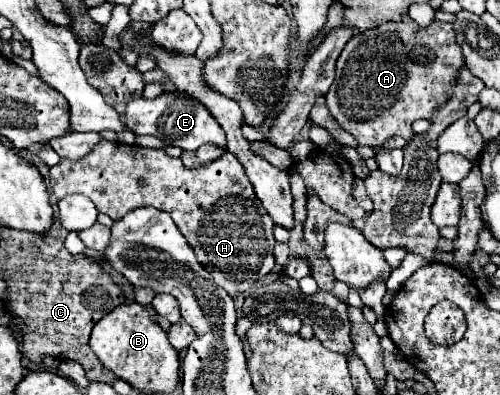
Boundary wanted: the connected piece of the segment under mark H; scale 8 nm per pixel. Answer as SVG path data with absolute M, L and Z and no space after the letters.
M98 142L90 154L84 158L72 162L72 160L60 160L54 168L50 168L50 184L56 194L56 198L64 198L68 194L84 194L88 196L98 212L108 214L112 220L120 220L124 214L128 214L134 208L140 206L158 206L158 210L164 210L172 216L178 230L184 234L184 238L190 242L198 262L210 270L214 282L222 286L230 296L236 296L240 292L246 292L260 276L266 276L274 268L274 222L264 210L262 202L256 198L252 184L248 182L248 176L244 172L244 166L240 160L226 152L218 160L200 166L200 168L186 168L180 158L168 156L164 150L150 150L140 148L136 144L128 146L122 142Z

